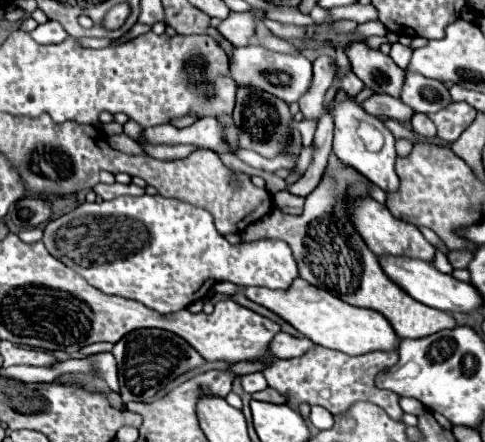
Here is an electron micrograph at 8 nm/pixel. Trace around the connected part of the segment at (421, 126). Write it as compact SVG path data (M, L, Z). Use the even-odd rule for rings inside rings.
M416 113L410 123L412 123L414 131L420 133L422 137L426 137L426 139L436 137L436 125L432 123L432 119L430 119L426 113Z

